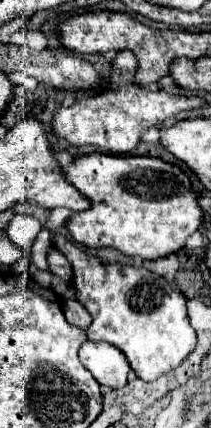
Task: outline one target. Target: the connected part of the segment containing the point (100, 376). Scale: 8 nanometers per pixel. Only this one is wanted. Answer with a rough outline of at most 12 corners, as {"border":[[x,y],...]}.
{"border":[[86,342],[80,362],[108,388],[124,388],[130,364],[112,344]]}

